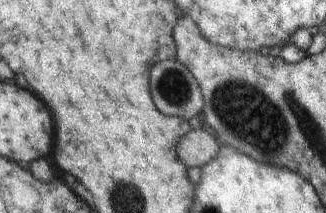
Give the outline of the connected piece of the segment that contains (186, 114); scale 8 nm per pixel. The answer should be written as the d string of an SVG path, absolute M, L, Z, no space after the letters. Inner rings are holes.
M165 60L153 66L149 88L159 112L185 120L201 115L204 98L199 83L177 60Z

